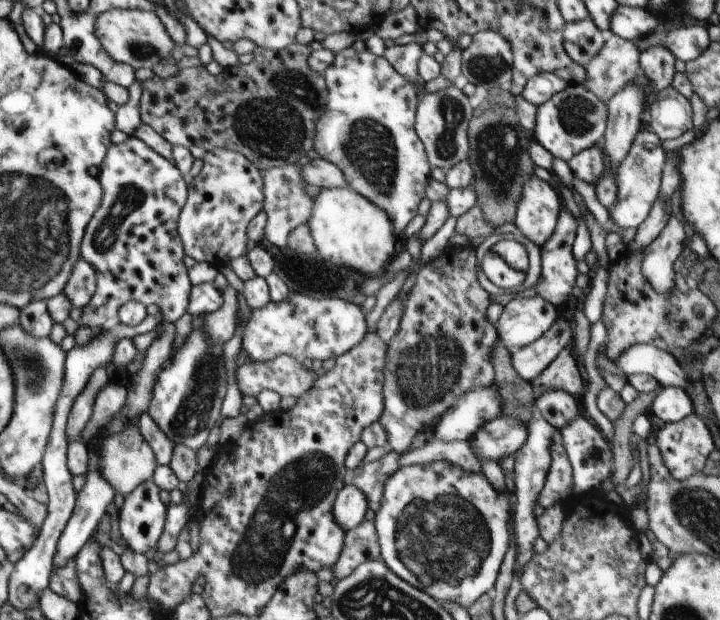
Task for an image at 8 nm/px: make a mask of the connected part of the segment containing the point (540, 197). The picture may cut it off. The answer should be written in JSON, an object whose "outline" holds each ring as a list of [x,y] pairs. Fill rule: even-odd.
{"outline":[[[532,175],[523,186],[514,224],[534,244],[542,246],[554,232],[562,207],[559,192]]]}

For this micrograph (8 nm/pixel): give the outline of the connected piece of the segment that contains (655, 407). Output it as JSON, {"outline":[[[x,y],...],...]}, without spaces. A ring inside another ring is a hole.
{"outline":[[[663,387],[658,392],[652,401],[650,414],[658,416],[665,423],[678,422],[694,412],[692,399],[683,388]]]}

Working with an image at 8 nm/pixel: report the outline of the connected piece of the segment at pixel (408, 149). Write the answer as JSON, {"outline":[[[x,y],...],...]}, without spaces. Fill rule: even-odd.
{"outline":[[[352,47],[335,54],[334,62],[323,72],[328,89],[325,112],[317,120],[314,146],[320,158],[333,162],[342,169],[348,179],[348,188],[371,200],[389,216],[395,235],[402,233],[406,225],[418,214],[418,204],[425,197],[425,188],[431,179],[432,169],[424,143],[416,134],[415,112],[417,96],[424,92],[426,82],[413,83],[402,76],[386,60],[377,57],[367,48],[362,52]]]}

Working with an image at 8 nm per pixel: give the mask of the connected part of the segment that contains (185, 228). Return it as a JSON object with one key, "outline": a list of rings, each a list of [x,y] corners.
{"outline":[[[213,148],[203,157],[199,174],[187,185],[188,196],[177,220],[177,231],[183,242],[185,254],[198,262],[213,264],[214,260],[230,264],[238,256],[246,255],[248,250],[247,226],[252,218],[263,210],[263,176],[256,165],[242,153],[228,148]]]}

